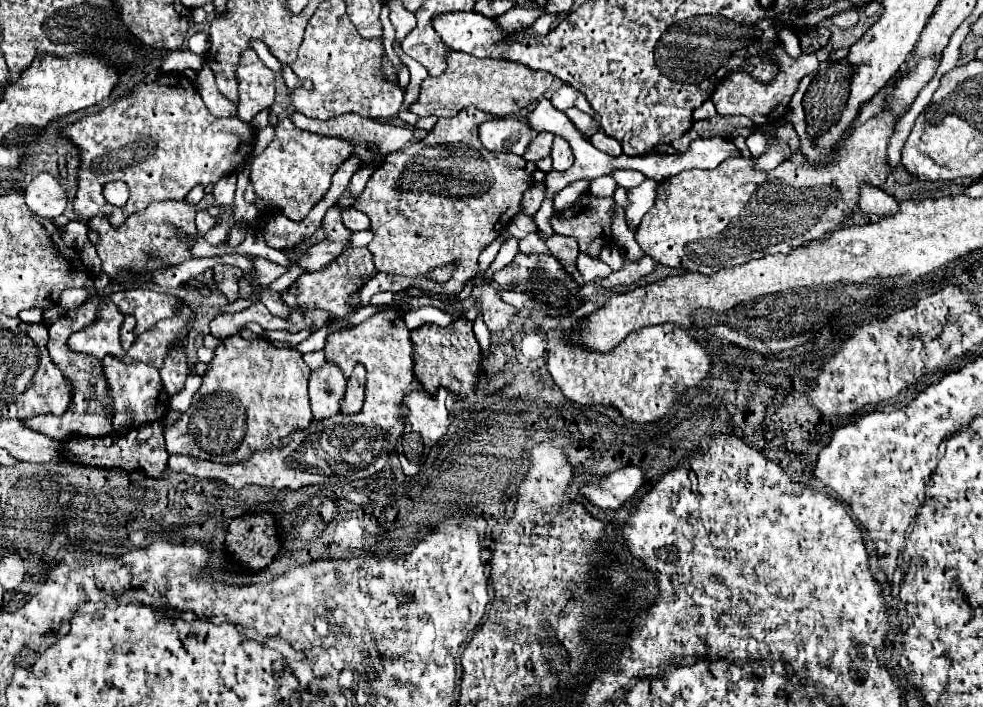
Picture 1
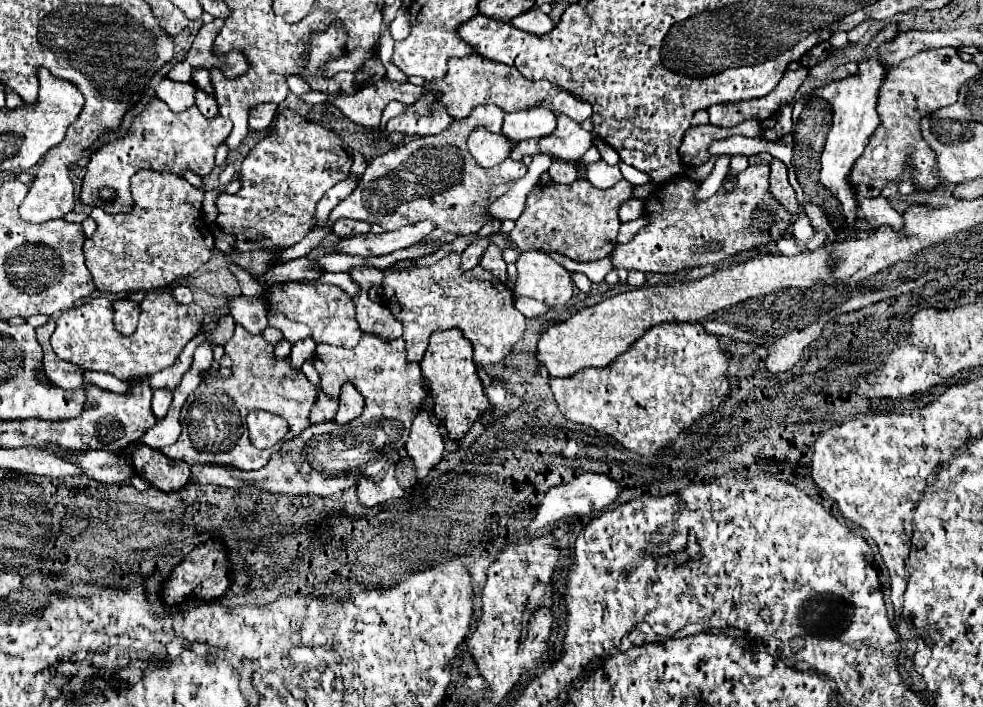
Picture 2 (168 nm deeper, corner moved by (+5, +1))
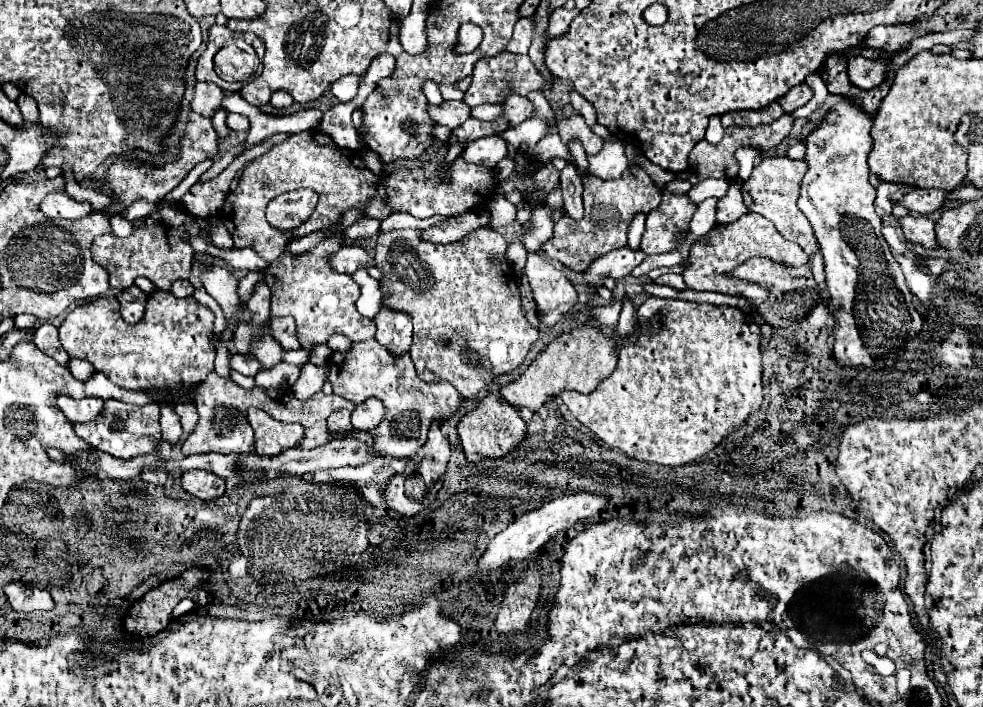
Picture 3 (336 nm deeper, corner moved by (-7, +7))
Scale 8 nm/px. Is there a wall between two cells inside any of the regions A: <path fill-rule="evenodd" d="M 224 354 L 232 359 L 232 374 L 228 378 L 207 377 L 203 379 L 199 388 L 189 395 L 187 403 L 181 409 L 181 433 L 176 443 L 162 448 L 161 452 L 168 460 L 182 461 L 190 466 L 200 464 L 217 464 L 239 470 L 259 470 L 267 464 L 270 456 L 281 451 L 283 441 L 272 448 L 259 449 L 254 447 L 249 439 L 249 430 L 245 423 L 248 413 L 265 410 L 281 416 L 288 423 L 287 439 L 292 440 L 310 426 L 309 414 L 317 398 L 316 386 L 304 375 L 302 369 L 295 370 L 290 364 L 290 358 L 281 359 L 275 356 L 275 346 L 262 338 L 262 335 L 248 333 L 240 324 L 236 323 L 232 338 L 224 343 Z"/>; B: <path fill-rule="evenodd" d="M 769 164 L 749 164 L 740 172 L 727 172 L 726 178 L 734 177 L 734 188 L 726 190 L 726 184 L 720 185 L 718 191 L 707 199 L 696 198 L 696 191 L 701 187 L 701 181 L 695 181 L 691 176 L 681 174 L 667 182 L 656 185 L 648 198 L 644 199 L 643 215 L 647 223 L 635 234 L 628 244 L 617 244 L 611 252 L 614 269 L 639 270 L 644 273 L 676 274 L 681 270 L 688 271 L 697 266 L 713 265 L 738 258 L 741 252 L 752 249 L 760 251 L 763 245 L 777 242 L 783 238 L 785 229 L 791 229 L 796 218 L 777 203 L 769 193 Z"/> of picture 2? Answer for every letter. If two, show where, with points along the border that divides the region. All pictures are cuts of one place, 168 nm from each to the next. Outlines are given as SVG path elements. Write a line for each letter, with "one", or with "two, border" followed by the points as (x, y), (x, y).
A: one
B: one

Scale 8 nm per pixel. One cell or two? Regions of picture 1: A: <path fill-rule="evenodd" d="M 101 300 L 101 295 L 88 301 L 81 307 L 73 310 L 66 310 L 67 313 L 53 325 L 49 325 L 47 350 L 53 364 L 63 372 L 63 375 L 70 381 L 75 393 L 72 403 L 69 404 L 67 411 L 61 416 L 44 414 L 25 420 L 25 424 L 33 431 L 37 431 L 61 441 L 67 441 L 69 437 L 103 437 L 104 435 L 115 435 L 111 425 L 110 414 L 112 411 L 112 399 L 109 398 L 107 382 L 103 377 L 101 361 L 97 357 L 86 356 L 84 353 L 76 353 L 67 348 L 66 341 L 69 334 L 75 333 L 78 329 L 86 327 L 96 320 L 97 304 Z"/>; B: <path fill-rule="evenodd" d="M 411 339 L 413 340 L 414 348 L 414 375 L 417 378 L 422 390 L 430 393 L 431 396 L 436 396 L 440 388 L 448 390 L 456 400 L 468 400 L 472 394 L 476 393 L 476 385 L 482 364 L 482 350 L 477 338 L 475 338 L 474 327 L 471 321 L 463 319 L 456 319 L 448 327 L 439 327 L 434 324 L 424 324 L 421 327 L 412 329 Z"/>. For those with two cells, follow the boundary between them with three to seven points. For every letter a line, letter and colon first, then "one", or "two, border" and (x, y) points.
A: one
B: one

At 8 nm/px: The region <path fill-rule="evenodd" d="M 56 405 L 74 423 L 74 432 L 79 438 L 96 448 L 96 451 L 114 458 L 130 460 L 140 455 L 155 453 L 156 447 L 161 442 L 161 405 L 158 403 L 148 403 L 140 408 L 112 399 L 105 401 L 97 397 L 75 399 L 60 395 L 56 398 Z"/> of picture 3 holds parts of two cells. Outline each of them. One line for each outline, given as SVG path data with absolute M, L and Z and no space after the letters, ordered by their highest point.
M60 395L56 398L58 409L60 409L72 423L76 424L95 421L104 408L104 402L102 398L97 397L75 399Z
M108 399L105 400L104 408L95 421L74 423L74 432L100 453L121 460L130 460L140 455L155 453L156 447L161 442L160 417L161 405L158 403L148 403L140 408L133 404Z

